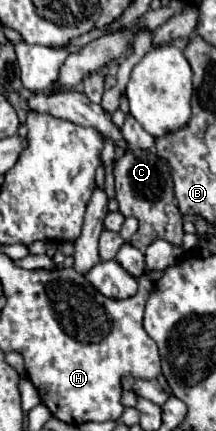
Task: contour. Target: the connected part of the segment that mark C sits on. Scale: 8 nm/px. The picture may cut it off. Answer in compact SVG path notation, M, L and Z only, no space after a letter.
M127 149L121 159L113 165L115 189L119 211L125 217L139 219L139 231L133 235L131 245L145 251L155 239L165 239L173 245L181 245L183 239L183 217L175 203L175 187L171 181L171 169L155 149Z

